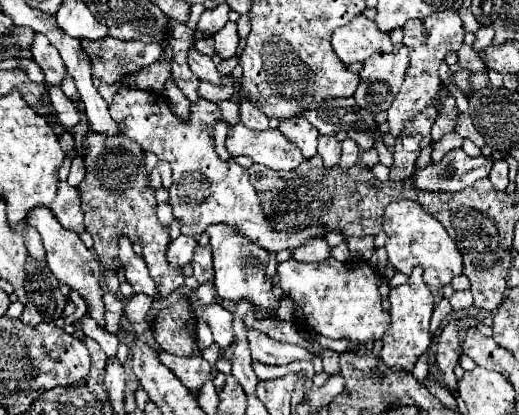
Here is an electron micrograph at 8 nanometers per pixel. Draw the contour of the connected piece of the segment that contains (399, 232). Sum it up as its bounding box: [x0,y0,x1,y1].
[383,201,463,289]

